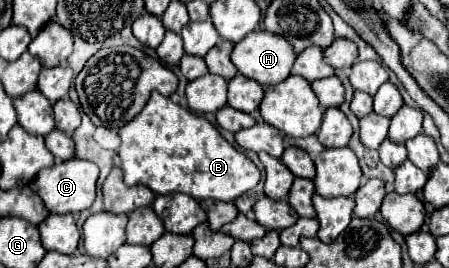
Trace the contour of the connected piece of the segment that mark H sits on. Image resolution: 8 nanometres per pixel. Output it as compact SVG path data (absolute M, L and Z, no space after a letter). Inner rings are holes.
M254 30L232 50L232 62L238 72L262 86L278 84L288 78L294 58L292 46L266 30Z

